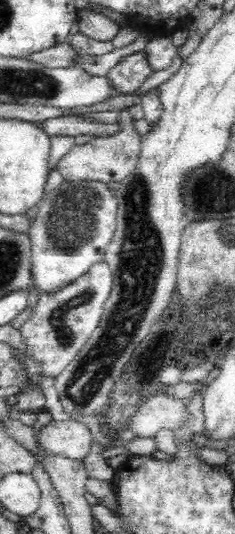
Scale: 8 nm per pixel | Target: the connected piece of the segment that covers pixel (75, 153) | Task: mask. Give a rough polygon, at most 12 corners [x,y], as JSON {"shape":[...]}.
{"shape":[[129,108],[118,129],[59,159],[65,181],[119,184],[136,170],[142,137]]}

